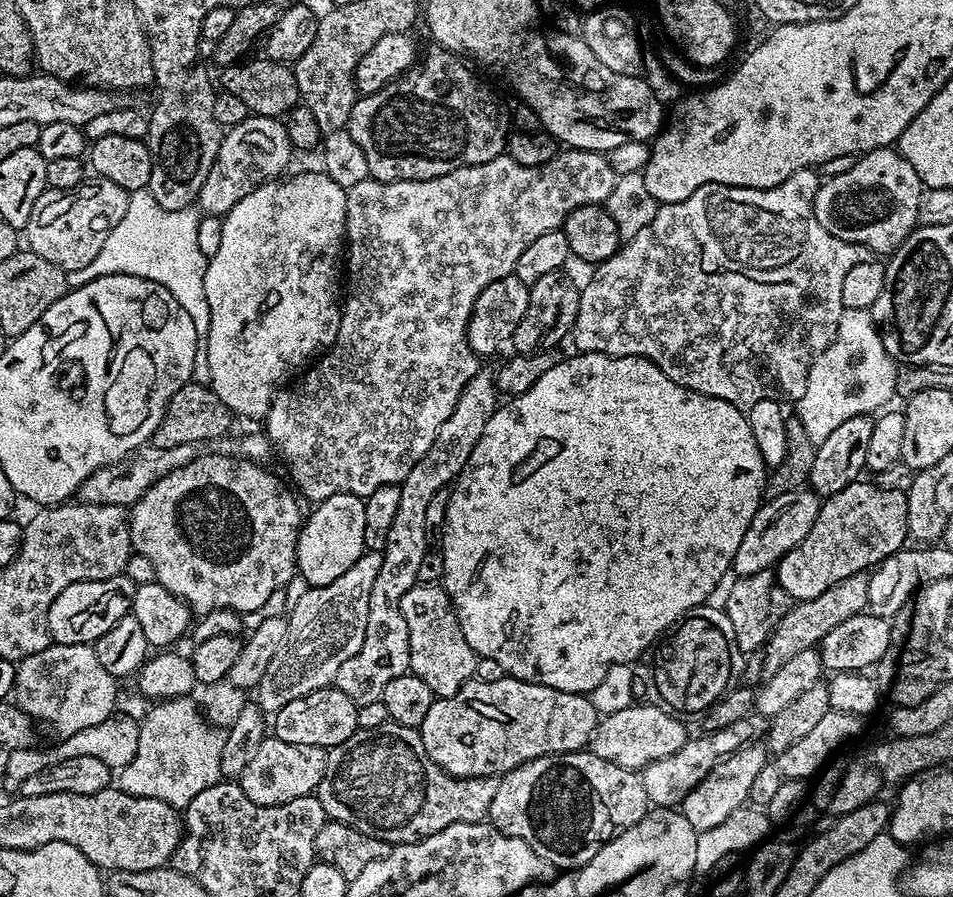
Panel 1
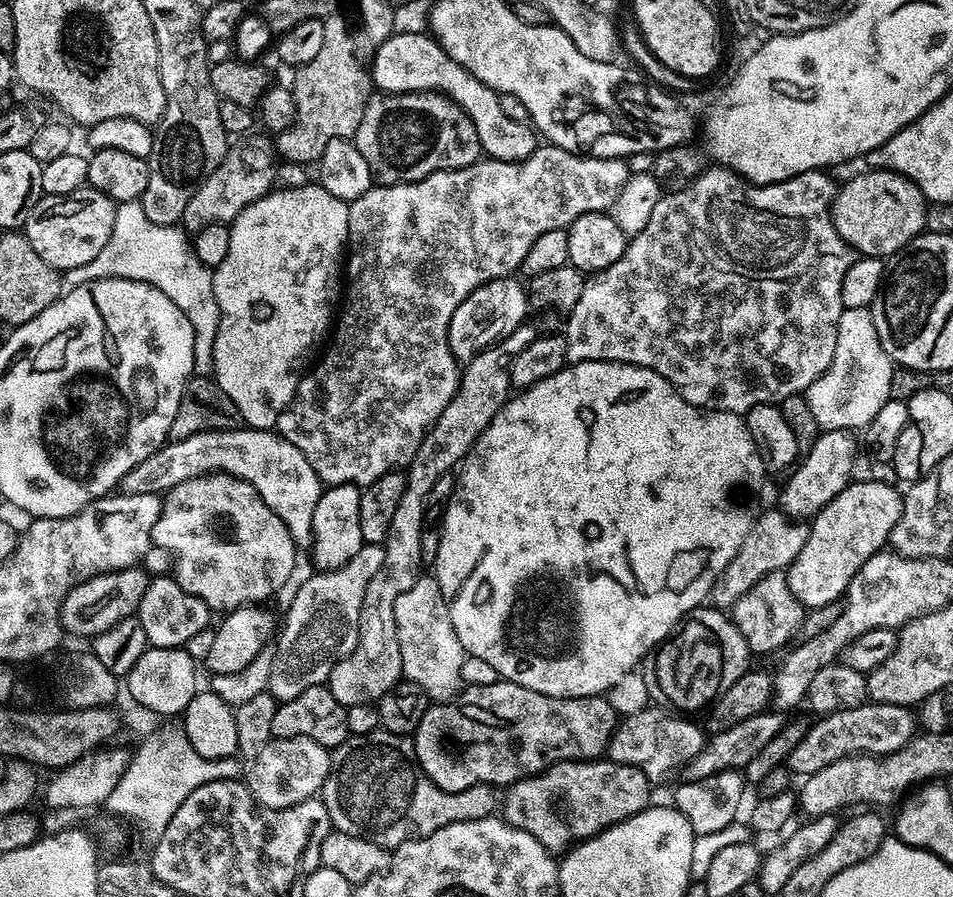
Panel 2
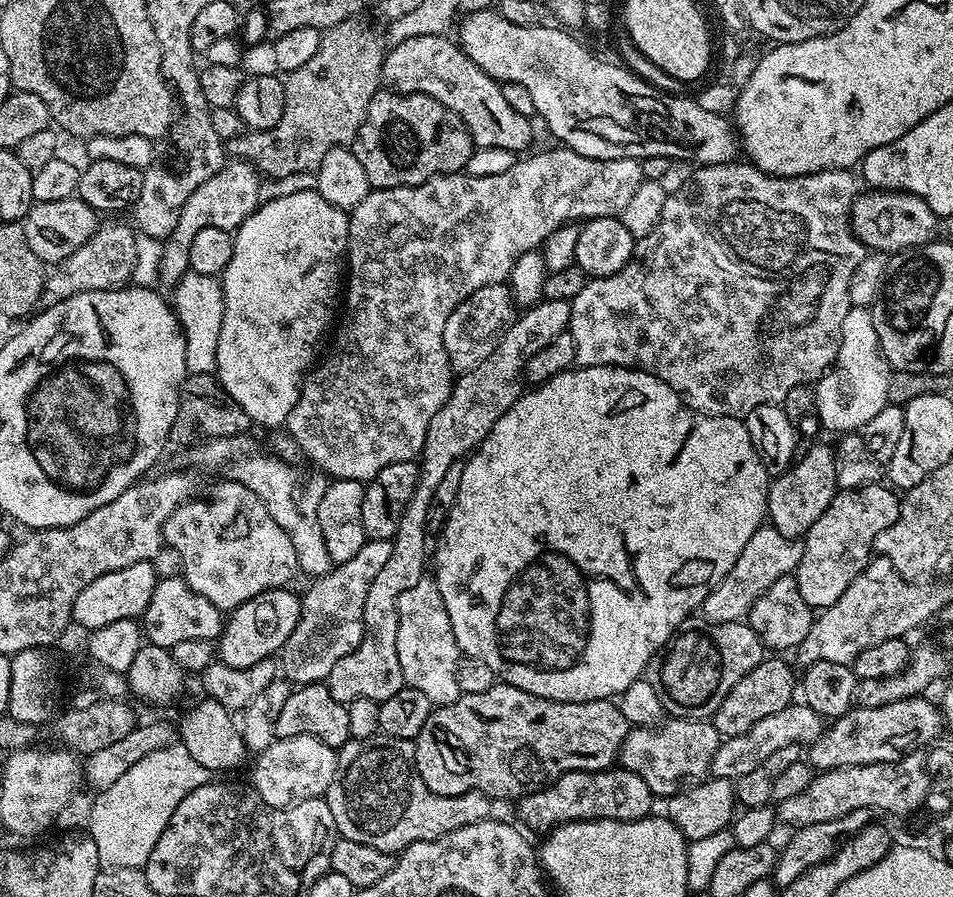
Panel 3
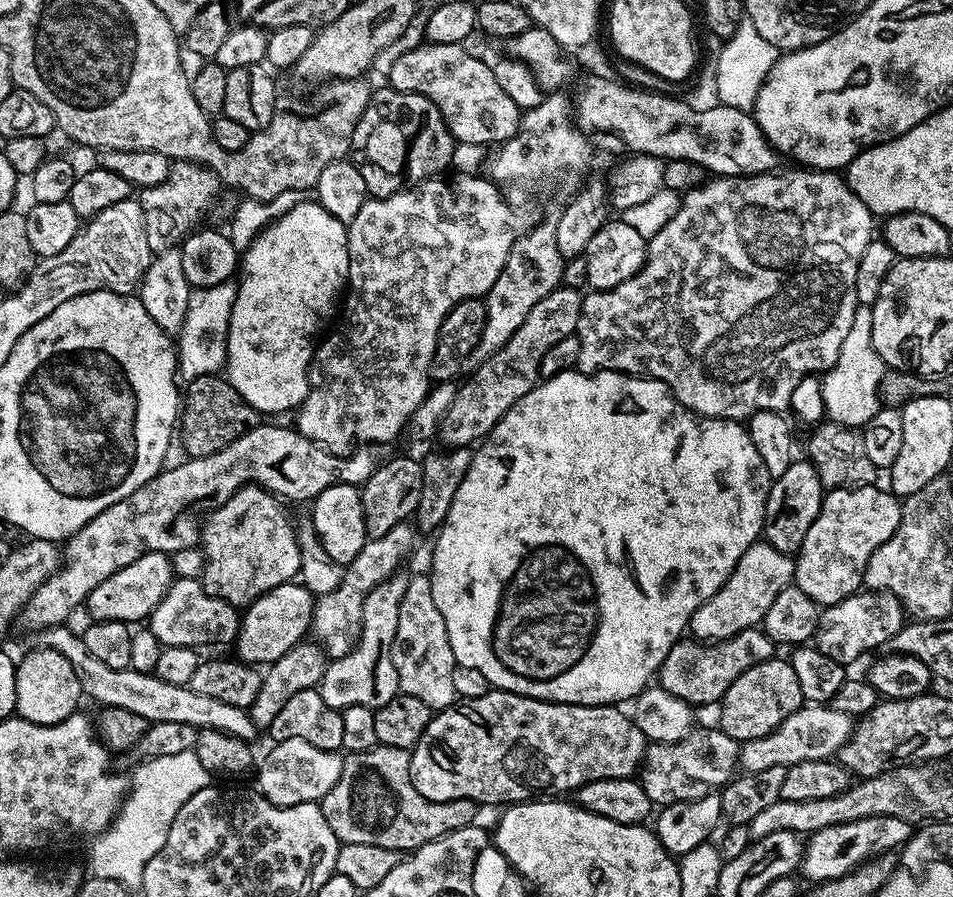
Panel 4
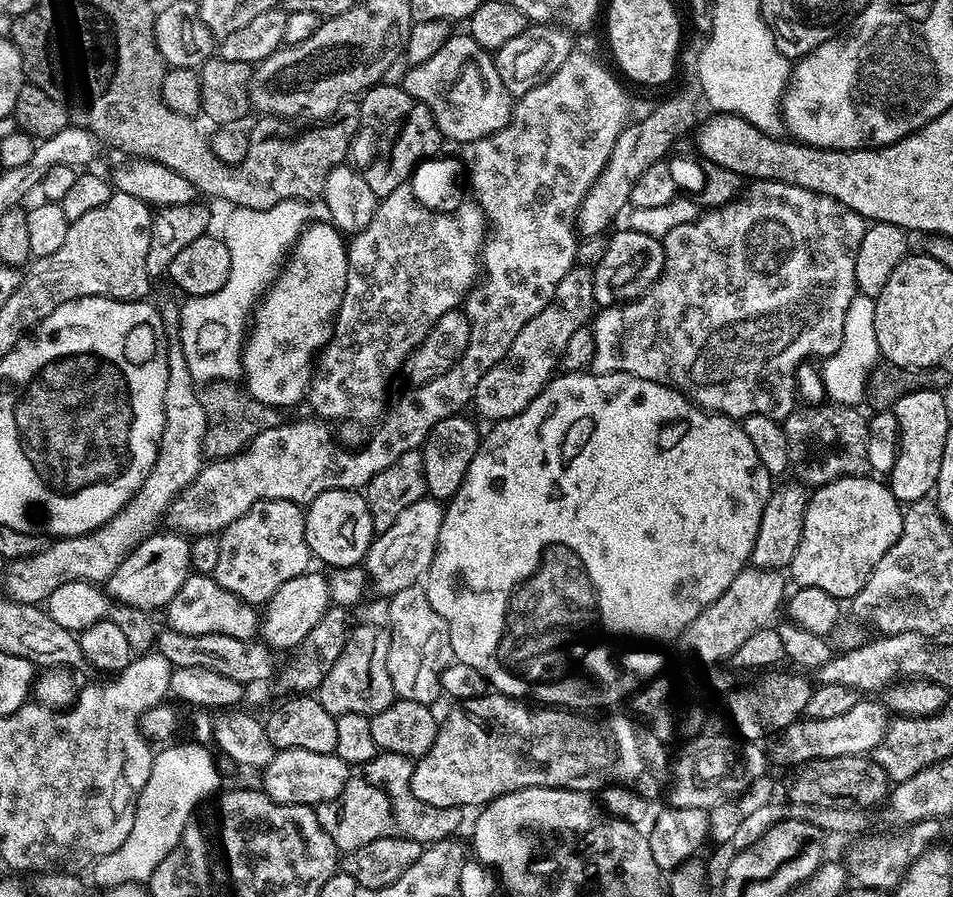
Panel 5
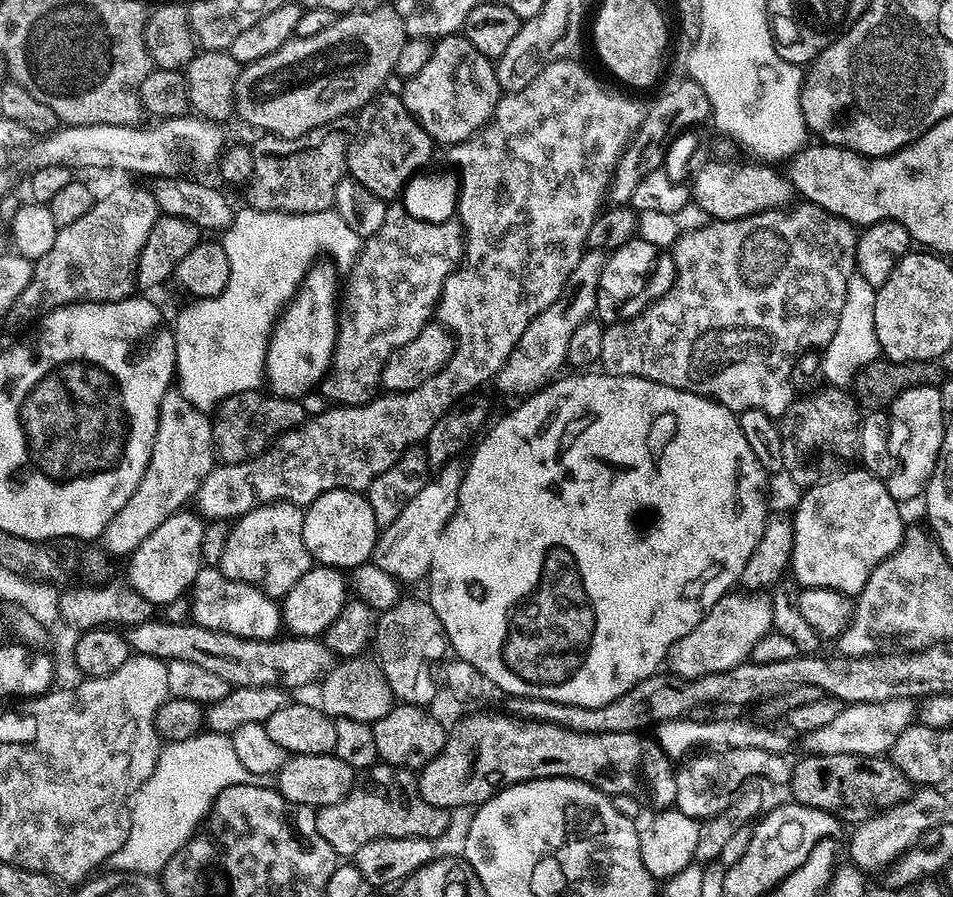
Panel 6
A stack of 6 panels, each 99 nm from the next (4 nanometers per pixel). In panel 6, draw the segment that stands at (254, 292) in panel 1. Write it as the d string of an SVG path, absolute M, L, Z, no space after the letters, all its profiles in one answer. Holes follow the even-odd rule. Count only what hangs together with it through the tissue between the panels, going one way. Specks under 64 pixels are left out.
M317 259L296 289L295 296L284 305L277 321L272 325L272 334L268 338L268 349L264 358L266 384L275 395L304 398L308 391L315 389L327 374L332 364L332 351L336 345L338 327L338 288L336 292L336 272L338 268L331 259Z

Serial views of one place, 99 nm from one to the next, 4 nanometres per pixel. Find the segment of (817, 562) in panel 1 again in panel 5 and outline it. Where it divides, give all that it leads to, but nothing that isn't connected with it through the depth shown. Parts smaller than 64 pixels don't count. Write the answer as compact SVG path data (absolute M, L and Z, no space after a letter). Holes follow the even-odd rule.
M871 475L843 476L841 480L819 485L808 497L802 538L798 542L798 550L794 550L790 565L790 573L797 580L795 583L801 588L826 590L826 594L841 602L851 601L858 594L858 590L866 586L874 566L882 562L882 554L886 554L886 550L890 550L890 546L898 542L903 521L902 505L894 498L883 479L873 478Z

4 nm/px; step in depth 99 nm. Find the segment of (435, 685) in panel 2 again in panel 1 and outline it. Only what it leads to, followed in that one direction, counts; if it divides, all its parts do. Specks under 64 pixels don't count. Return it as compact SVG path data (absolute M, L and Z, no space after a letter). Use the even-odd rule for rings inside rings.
M418 582L402 594L400 609L402 618L406 618L406 630L410 630L411 675L422 678L437 698L458 694L460 687L475 677L478 657L470 642L466 642L466 634L462 634L449 589L439 583Z

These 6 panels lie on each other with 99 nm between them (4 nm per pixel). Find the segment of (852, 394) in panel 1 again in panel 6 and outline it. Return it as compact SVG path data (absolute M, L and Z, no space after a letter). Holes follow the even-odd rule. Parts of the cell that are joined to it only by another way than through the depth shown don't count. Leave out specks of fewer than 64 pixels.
M853 274L846 286L846 302L842 306L842 314L838 314L838 330L834 330L834 338L830 338L822 350L819 363L819 371L831 387L847 389L860 371L881 355L878 334L874 334L876 290L858 274Z

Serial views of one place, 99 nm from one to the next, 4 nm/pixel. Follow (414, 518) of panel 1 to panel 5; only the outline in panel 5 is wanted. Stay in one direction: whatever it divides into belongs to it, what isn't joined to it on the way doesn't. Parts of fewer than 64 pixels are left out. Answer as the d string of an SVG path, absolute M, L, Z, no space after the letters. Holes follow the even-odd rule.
M573 266L558 282L554 290L554 298L518 330L518 338L514 338L514 346L486 374L482 374L482 382L478 382L476 393L472 395L471 407L487 422L505 420L518 414L541 390L553 379L557 371L562 350L566 350L566 342L570 342L570 334L574 330L585 327L593 319L594 286L592 272L589 269ZM383 623L360 624L351 629L348 640L344 644L342 654L338 654L338 662L330 666L318 689L318 699L326 710L334 717L342 714L362 714L371 717L394 699L390 670L386 670L386 654L390 654L390 634Z

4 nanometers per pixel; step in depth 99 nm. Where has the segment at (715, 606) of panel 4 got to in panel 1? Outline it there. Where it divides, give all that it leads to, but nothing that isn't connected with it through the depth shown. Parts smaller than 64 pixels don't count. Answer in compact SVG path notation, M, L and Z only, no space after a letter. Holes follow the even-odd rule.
M804 486L773 500L764 500L746 530L746 538L742 538L742 546L738 546L738 554L734 554L731 571L742 577L775 569L781 558L803 542L806 534L810 534L821 503L821 497Z

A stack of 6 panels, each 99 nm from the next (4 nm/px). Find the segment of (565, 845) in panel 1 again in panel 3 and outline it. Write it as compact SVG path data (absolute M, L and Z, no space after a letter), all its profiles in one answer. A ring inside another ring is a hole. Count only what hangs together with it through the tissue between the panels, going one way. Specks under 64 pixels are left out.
M613 766L605 772L567 772L545 788L520 797L519 823L525 829L533 828L544 834L562 824L574 824L577 820L642 820L653 811L652 803L654 797L650 786L646 786L638 774L625 768Z

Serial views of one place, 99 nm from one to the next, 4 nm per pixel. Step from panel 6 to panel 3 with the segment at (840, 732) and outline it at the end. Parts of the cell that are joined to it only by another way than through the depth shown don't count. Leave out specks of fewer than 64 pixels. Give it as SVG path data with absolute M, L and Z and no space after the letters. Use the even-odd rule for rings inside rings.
M793 702L776 714L762 718L760 722L755 722L750 730L738 734L736 737L721 739L718 750L712 759L711 775L717 780L730 780L735 782L742 778L742 774L751 774L758 765L766 762L770 754L775 754L782 750L782 746L794 746L799 744L807 746L819 738L824 733L826 727L825 717L820 716L810 706L803 702Z

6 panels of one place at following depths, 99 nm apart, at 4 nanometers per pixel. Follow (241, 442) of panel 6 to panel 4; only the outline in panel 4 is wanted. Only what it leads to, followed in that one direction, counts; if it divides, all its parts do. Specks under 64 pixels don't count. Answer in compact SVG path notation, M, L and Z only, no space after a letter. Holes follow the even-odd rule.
M223 375L193 376L187 383L178 417L178 440L184 443L189 457L214 454L261 424L262 413L254 410L254 406L250 406Z

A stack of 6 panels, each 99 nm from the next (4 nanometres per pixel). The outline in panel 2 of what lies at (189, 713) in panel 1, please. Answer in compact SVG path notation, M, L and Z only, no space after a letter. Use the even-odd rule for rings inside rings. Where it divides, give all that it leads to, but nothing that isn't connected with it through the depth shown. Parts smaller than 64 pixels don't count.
M161 726L145 735L131 753L122 778L118 778L118 786L114 786L114 794L110 794L106 805L107 811L118 812L122 816L130 816L152 834L159 834L174 818L178 806L190 798L190 794L198 786L215 780L231 780L236 768L236 760L211 760L204 758L194 750L183 727L167 728Z

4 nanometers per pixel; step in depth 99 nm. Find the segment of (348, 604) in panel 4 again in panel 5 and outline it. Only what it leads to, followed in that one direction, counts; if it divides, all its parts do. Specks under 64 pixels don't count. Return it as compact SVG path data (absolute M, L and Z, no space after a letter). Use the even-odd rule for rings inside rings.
M425 498L414 502L404 511L390 530L379 533L368 548L362 564L366 569L366 580L378 595L391 598L398 590L417 583L427 573L438 546L438 534L442 526L444 508L436 500Z

